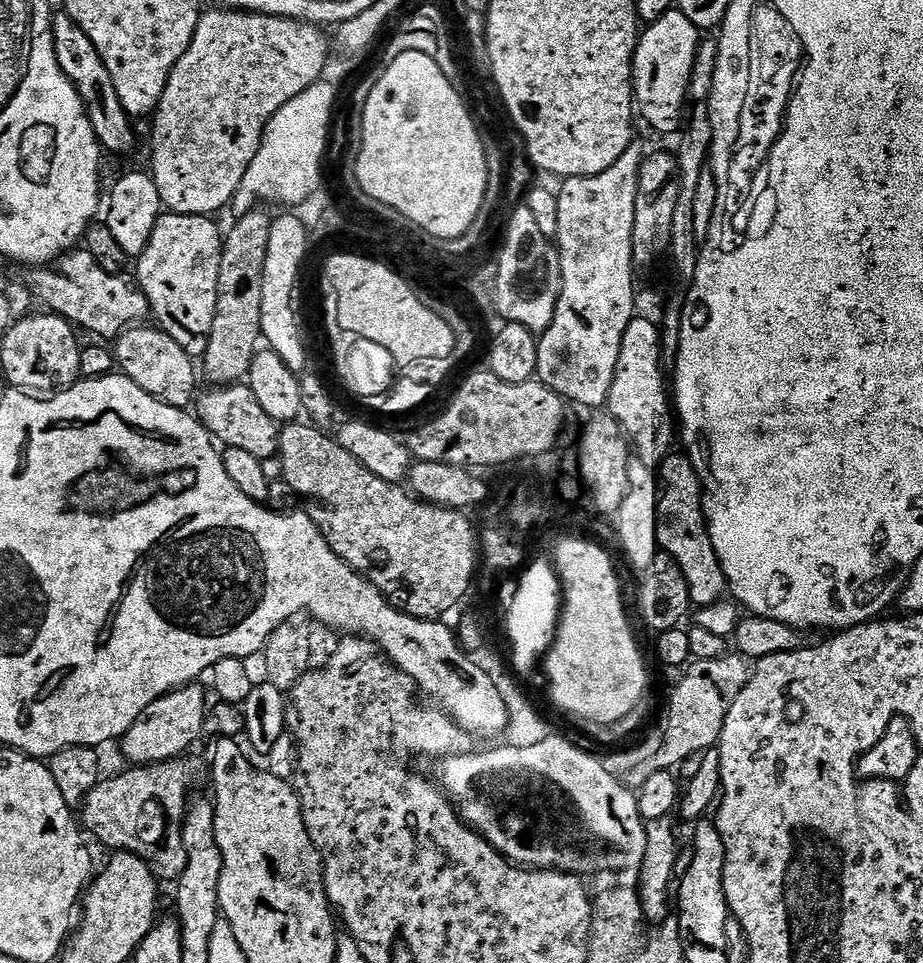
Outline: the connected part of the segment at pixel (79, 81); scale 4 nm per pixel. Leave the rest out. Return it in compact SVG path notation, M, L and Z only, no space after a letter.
M56 14L52 18L52 41L58 66L62 66L66 78L70 78L72 85L78 90L101 149L105 153L130 153L136 146L133 121L120 103L114 82L111 81L110 70L106 70L106 62L102 62L102 54L94 50L94 42L90 42L86 30L82 30L82 26L78 26L78 22L74 22L74 18L67 14Z

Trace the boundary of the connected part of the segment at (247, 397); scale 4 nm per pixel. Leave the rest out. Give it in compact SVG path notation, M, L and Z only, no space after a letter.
M247 383L229 384L227 386L216 386L212 392L201 391L194 404L194 412L205 430L210 433L224 448L234 450L247 450L254 454L254 458L268 462L278 452L278 428L262 410L258 398L248 388Z

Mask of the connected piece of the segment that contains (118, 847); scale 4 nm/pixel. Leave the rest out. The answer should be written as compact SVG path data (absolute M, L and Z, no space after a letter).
M177 758L161 764L132 766L127 769L129 772L120 772L109 780L108 777L101 779L100 783L94 786L94 790L90 790L79 809L78 816L82 821L83 831L87 835L89 832L90 835L97 836L106 847L112 848L108 850L129 852L142 858L161 881L178 881L187 864L186 850L183 849L182 842L182 824L190 803L188 791L195 786L196 779L200 776L199 762L188 759Z

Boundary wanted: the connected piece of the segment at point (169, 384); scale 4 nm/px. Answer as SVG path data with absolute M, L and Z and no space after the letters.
M130 326L121 336L117 336L114 341L114 355L116 358L116 368L125 376L134 382L134 386L142 386L150 398L158 398L158 402L166 402L166 406L187 409L189 405L197 399L198 387L196 388L196 376L198 380L198 368L194 365L194 357L186 354L170 334L166 334L159 326L152 328L140 328L144 326Z

